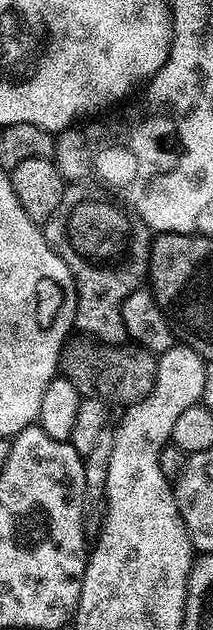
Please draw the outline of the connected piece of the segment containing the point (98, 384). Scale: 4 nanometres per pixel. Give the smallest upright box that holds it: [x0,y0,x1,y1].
[58,335,157,403]

